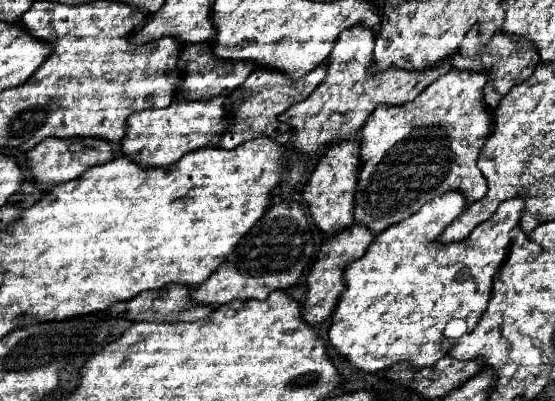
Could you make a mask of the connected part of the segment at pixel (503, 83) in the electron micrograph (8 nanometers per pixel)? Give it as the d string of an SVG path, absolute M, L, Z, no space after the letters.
M476 26L470 28L470 32L464 36L460 48L454 52L452 66L458 70L488 70L490 72L490 84L484 88L484 100L490 108L496 108L496 104L508 94L508 90L522 80L530 78L534 68L538 64L538 50L530 40L522 40L520 36L500 32L490 38L488 44L480 44L480 30Z

